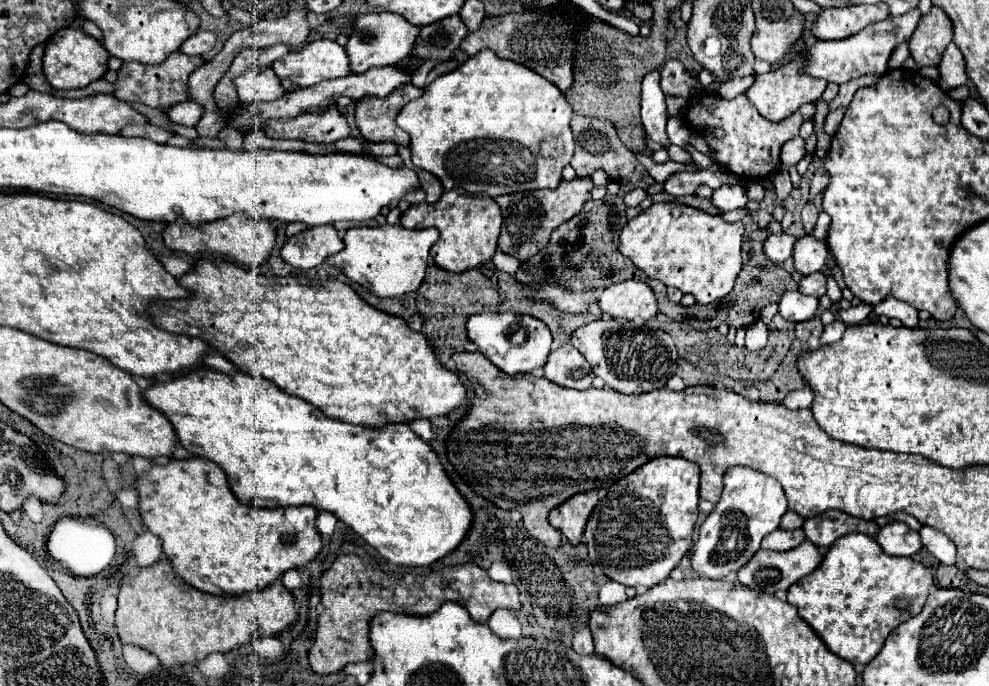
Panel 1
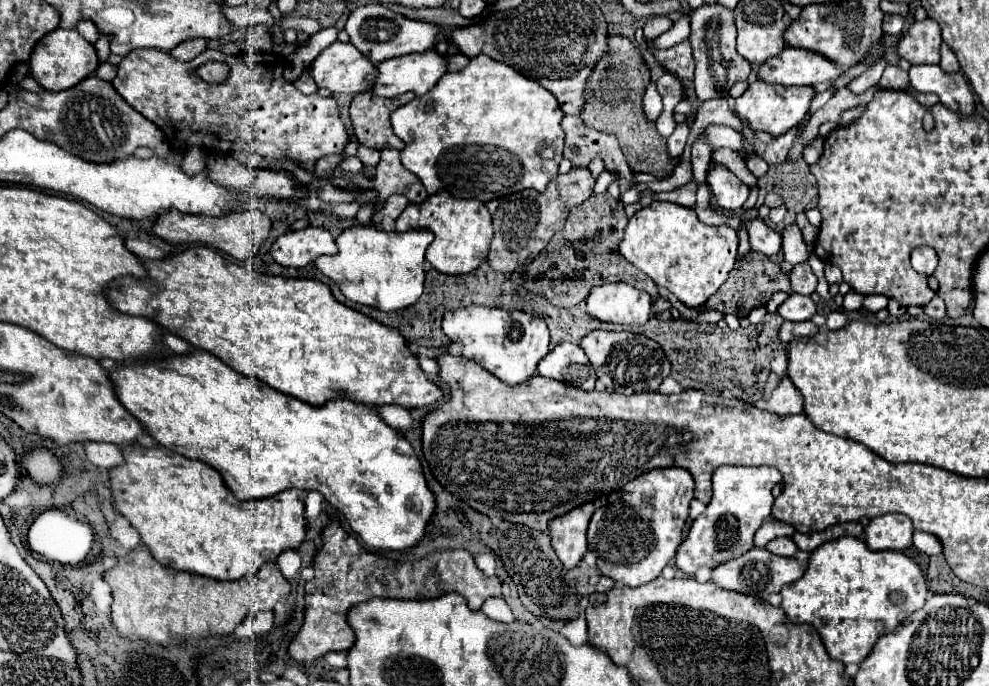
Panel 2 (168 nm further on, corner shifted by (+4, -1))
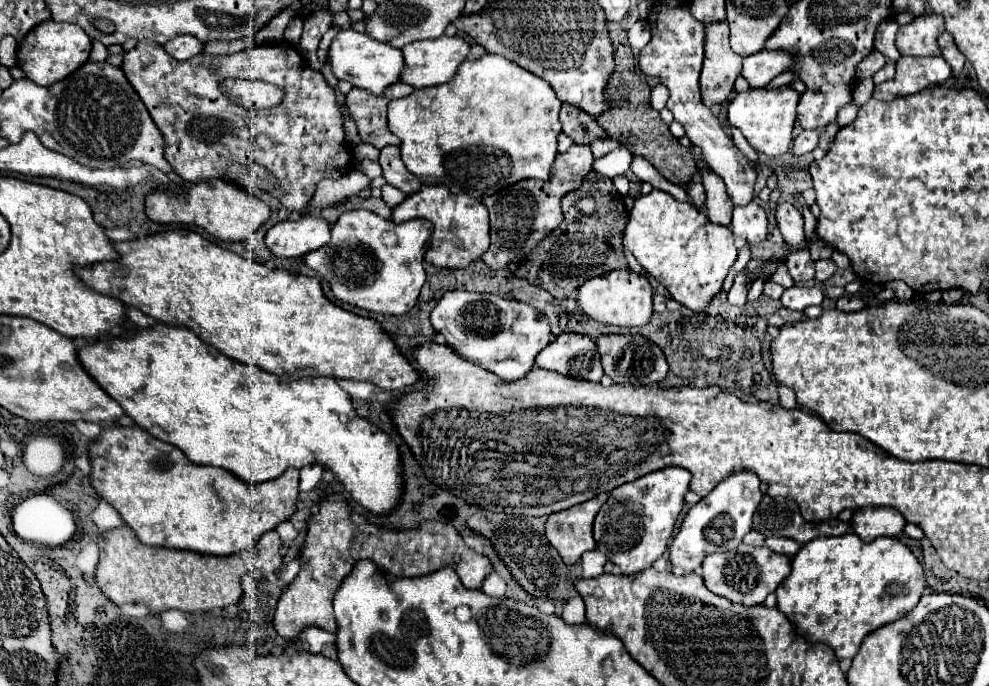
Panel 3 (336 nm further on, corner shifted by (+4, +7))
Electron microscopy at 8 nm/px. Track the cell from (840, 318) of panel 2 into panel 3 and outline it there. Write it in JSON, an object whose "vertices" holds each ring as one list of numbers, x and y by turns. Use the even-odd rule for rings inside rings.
{"vertices":[[840,297,836,301,836,307,840,311,860,311,860,309,866,307,866,303,860,297]]}

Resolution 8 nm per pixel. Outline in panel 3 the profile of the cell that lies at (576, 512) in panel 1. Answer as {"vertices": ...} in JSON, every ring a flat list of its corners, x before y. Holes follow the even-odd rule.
{"vertices":[[600,495,582,505,576,505,560,513,552,513,548,517,546,537,552,543,552,547,556,547,564,563,574,565,582,557,582,553,596,549,592,525,604,501,606,495]]}

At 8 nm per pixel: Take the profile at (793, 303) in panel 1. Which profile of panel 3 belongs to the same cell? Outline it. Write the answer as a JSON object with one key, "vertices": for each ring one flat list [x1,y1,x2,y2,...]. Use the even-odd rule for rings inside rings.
{"vertices":[[794,285,790,289,784,291,784,295,780,297,782,305,794,311,804,311,810,305,820,305,824,299,824,293,820,287,808,287,808,285]]}

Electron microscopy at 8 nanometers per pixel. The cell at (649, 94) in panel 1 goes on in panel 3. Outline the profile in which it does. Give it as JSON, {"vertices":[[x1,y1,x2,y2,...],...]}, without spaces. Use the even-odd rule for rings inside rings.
{"vertices":[[656,85,656,87,652,89,652,107,654,107,656,111,664,109,664,107,666,107,666,99,668,99,668,89,666,89,664,85]]}

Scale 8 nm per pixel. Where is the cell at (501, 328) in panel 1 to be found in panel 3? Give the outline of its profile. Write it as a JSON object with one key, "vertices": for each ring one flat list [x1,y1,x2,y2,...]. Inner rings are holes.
{"vertices":[[448,291,430,313,432,327,460,357,496,373,504,381,522,379,534,367,536,355,550,343,548,317,528,303,492,293]]}

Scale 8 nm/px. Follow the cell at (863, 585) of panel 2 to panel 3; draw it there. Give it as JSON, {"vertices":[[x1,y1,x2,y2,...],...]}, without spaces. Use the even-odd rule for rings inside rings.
{"vertices":[[846,533,808,541,792,559,792,573,776,589,776,599,798,637,828,645,838,659,852,659,868,633,910,613,924,589,920,561,898,539,878,537,864,543,856,533]]}

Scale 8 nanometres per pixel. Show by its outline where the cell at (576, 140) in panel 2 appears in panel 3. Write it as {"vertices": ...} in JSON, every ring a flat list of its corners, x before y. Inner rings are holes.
{"vertices":[[568,103,562,105,560,109,560,123,562,131,574,139,574,143,592,143,598,137,604,137,606,131,600,129,596,119]]}

